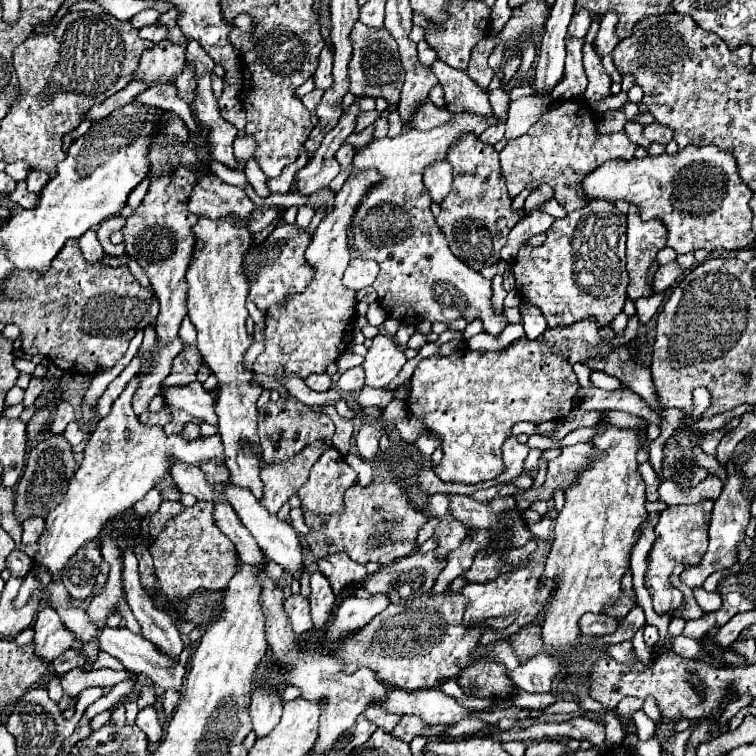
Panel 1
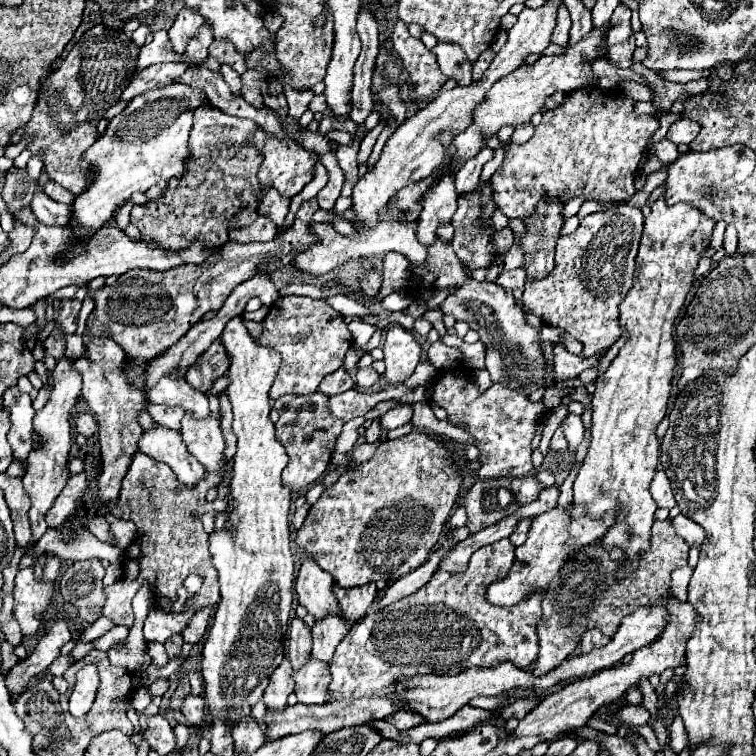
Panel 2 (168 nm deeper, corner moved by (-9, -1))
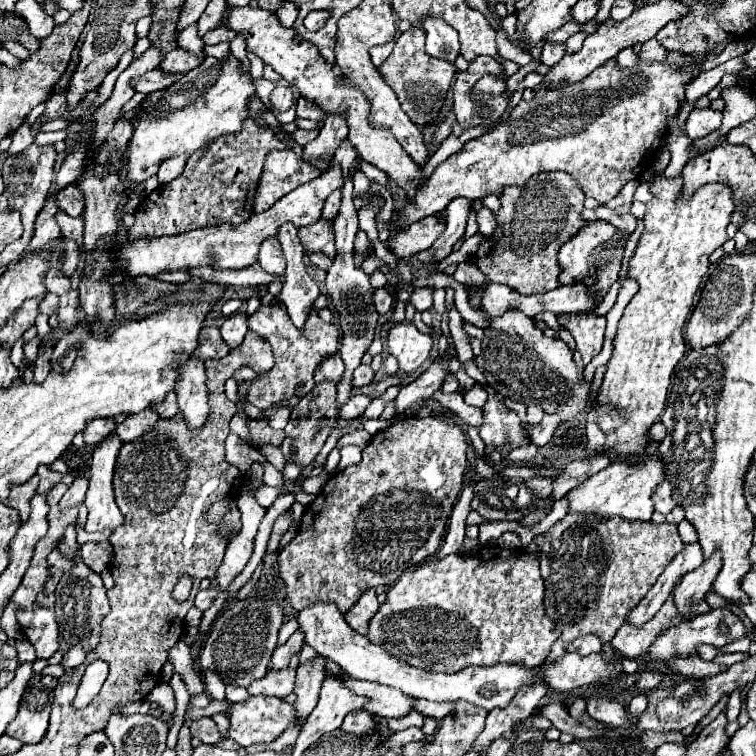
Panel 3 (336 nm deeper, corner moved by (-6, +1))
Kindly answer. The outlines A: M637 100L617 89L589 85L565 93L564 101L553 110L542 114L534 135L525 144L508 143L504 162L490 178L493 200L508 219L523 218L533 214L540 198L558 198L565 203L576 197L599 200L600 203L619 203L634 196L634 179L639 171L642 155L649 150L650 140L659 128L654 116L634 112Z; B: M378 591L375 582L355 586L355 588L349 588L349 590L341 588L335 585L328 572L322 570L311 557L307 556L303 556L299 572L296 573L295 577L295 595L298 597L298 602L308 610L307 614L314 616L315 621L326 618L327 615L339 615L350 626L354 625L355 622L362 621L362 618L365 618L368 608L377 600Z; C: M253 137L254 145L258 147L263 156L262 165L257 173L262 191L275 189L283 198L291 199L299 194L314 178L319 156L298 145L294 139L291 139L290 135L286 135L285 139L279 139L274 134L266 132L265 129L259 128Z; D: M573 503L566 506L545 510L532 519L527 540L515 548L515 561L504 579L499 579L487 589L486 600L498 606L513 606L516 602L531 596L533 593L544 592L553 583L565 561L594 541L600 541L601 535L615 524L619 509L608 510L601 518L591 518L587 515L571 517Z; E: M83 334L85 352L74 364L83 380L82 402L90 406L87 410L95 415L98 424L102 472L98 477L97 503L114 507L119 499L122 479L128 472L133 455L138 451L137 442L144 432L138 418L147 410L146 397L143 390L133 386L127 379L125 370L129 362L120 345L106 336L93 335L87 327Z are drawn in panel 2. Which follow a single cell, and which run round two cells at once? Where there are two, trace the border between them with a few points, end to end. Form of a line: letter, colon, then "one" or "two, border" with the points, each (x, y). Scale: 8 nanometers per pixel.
A: one
B: two, border (334, 584), (332, 587), (333, 594), (337, 599), (342, 615)
C: one
D: one
E: one

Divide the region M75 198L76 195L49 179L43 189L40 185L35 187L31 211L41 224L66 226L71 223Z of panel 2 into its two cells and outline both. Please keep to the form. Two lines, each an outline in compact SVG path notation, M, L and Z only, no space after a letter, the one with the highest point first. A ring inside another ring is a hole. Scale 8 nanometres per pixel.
M49 179L46 184L44 184L43 189L46 196L49 196L49 198L55 202L73 207L76 195L72 194L69 190L66 190L63 186L59 186L54 180Z
M40 185L35 187L31 211L41 224L66 226L71 223L72 207L55 202L49 196L46 196Z

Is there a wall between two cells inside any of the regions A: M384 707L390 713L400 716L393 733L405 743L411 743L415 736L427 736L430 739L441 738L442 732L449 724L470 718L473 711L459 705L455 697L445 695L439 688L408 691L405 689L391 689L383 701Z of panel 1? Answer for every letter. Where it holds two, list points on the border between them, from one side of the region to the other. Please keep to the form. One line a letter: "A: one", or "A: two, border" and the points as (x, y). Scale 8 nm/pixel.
A: two, border (400, 716), (413, 714), (428, 724), (442, 723), (447, 726)

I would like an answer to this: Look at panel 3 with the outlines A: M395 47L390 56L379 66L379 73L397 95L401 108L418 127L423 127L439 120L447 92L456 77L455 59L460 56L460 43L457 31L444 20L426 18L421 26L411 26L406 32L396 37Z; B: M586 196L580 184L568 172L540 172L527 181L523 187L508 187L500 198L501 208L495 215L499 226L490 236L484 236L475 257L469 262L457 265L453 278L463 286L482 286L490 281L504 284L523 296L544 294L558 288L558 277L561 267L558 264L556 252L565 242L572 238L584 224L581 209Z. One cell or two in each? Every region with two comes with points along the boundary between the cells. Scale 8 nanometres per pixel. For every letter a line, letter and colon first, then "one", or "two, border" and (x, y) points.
A: two, border (421, 25), (425, 33), (425, 50), (433, 57), (446, 59), (453, 63)
B: two, border (471, 261), (480, 270), (490, 280)

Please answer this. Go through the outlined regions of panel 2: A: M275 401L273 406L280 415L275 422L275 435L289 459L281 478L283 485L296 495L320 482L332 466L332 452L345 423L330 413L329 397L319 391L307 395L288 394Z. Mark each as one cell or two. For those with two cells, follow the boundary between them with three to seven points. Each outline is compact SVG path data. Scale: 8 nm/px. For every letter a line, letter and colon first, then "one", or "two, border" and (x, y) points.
A: one

